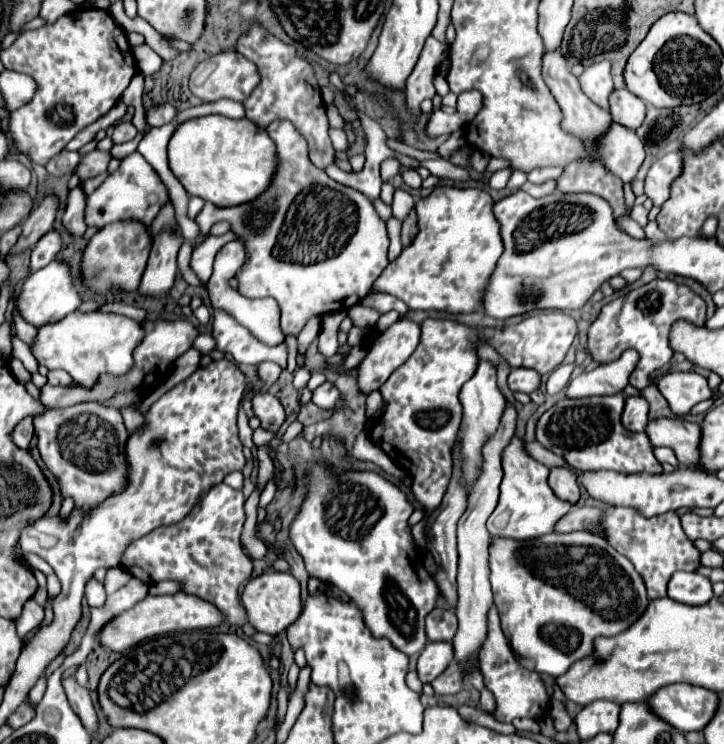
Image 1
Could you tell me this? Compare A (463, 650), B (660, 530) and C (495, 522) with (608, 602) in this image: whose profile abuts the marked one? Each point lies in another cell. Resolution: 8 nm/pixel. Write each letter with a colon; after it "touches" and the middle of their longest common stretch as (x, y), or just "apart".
A: touches (489, 571)
B: touches (630, 562)
C: touches (521, 540)

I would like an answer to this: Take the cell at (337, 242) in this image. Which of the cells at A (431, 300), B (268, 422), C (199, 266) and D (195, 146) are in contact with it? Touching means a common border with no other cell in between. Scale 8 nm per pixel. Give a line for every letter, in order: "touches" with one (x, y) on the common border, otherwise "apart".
A: touches (378, 276)
B: apart
C: touches (235, 234)
D: touches (265, 188)

